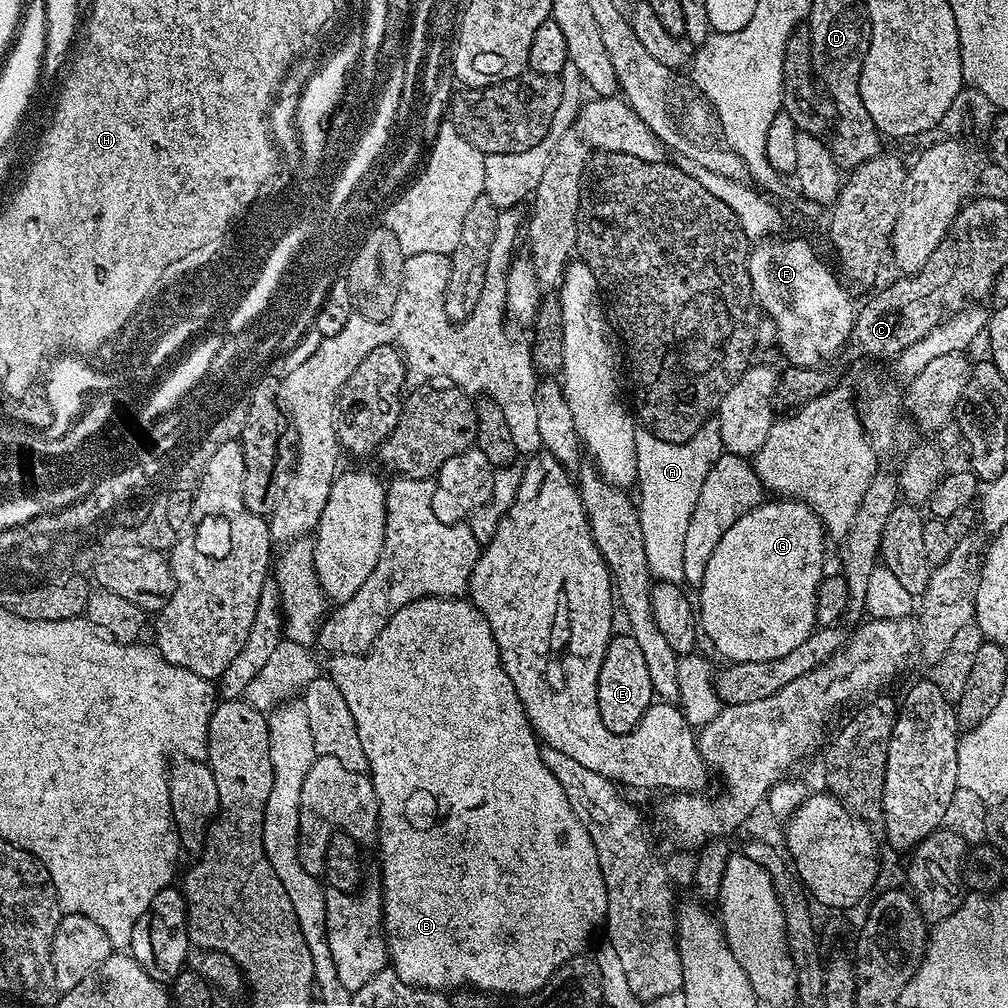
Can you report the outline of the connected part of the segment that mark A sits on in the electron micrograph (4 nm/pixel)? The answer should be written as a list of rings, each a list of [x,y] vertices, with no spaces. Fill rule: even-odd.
[[[709,418],[694,438],[681,444],[671,444],[647,430],[634,434],[636,455],[636,484],[640,488],[638,511],[642,522],[642,542],[646,542],[646,562],[657,581],[680,584],[684,580],[682,570],[682,545],[686,542],[686,530],[690,526],[690,514],[698,503],[698,493],[706,474],[714,470],[714,462],[725,455],[719,419]]]

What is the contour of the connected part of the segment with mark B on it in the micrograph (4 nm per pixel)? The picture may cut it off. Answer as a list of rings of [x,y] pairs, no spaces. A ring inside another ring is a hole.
[[[429,596],[422,600],[415,600],[386,622],[382,634],[373,642],[371,648],[362,656],[354,654],[336,654],[326,669],[327,675],[342,690],[342,698],[346,698],[346,706],[350,706],[350,714],[354,714],[354,726],[358,726],[358,739],[362,741],[362,750],[366,750],[368,759],[368,772],[374,790],[378,794],[380,803],[380,826],[378,829],[378,841],[380,840],[380,856],[384,859],[384,876],[382,875],[382,899],[384,901],[384,930],[388,942],[388,954],[391,967],[404,979],[407,984],[414,984],[418,988],[431,988],[433,990],[449,990],[448,988],[460,988],[463,984],[469,984],[472,988],[481,988],[484,994],[511,994],[514,996],[526,996],[529,992],[537,992],[543,984],[553,976],[570,957],[583,953],[596,927],[601,927],[608,911],[608,891],[604,885],[604,875],[600,869],[600,852],[598,845],[592,841],[586,826],[579,821],[577,814],[567,801],[566,792],[559,785],[557,778],[548,768],[548,761],[540,754],[541,741],[538,739],[532,724],[526,718],[526,710],[518,698],[518,690],[514,690],[514,682],[510,674],[502,666],[502,658],[498,650],[498,642],[490,630],[490,622],[484,617],[476,605],[464,598],[445,598],[442,596]]]

